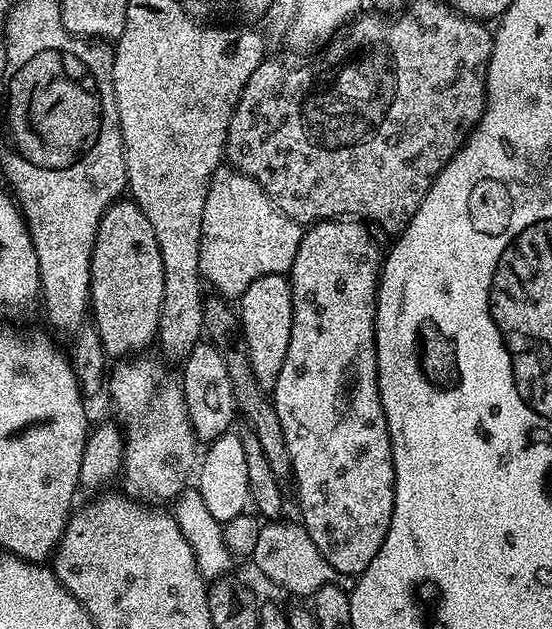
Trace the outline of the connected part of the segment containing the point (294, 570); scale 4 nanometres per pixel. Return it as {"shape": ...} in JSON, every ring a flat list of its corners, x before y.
{"shape":[[268,521,262,525,251,562,254,562,256,568,273,583,293,594,309,598,314,595,317,584,328,579,325,577,330,576,332,569,307,530,300,523,291,524,285,521]]}

